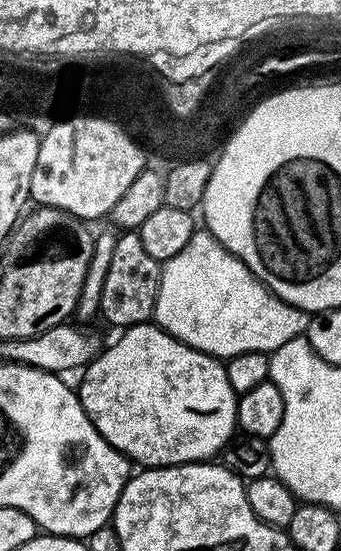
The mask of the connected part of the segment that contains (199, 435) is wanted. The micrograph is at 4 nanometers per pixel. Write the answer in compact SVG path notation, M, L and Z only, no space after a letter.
M152 321L123 328L117 335L120 336L109 347L107 344L100 354L87 367L83 368L82 376L84 375L84 380L81 381L80 387L78 386L80 403L84 406L84 412L90 417L90 421L96 426L101 437L111 447L122 452L133 464L140 463L136 465L144 469L150 467L174 467L182 463L203 463L215 460L223 452L224 448L228 446L234 432L237 430L236 400L238 396L234 393L234 389L230 389L230 381L226 381L224 363L217 359L215 355L207 355L182 341L178 341L168 331L164 331Z

